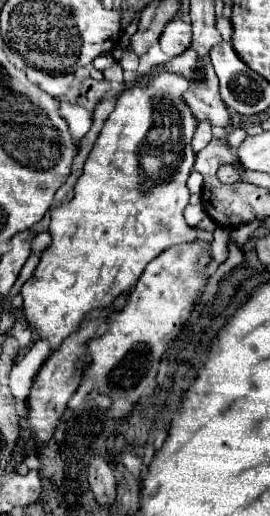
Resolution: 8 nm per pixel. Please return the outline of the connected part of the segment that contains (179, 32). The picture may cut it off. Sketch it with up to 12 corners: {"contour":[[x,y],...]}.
{"contour":[[183,19],[169,21],[159,37],[169,57],[191,45],[191,25]]}

